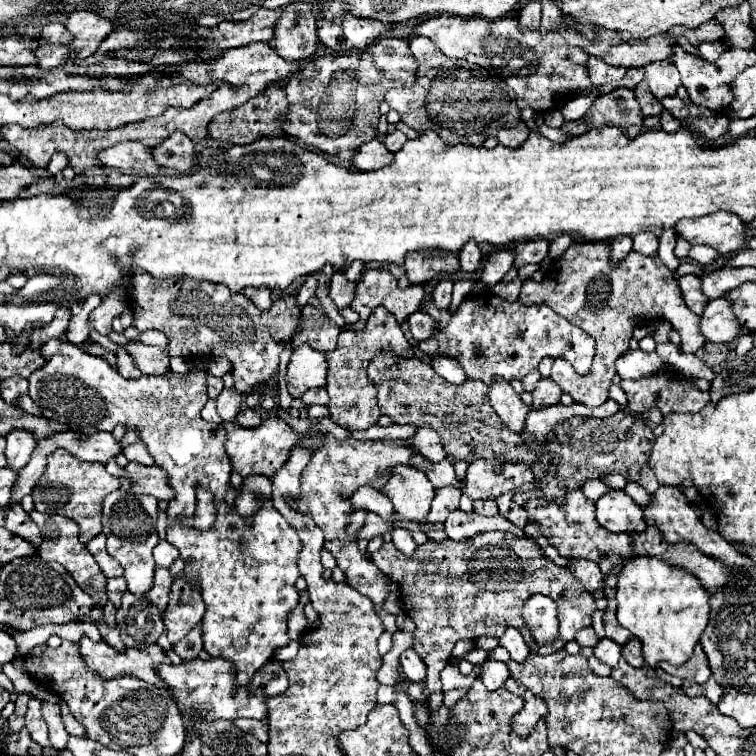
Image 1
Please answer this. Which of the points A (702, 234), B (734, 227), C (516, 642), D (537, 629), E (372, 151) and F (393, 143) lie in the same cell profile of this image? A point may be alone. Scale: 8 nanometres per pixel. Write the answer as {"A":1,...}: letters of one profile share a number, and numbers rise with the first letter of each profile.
{"A":1,"B":1,"C":2,"D":3,"E":4,"F":5}

